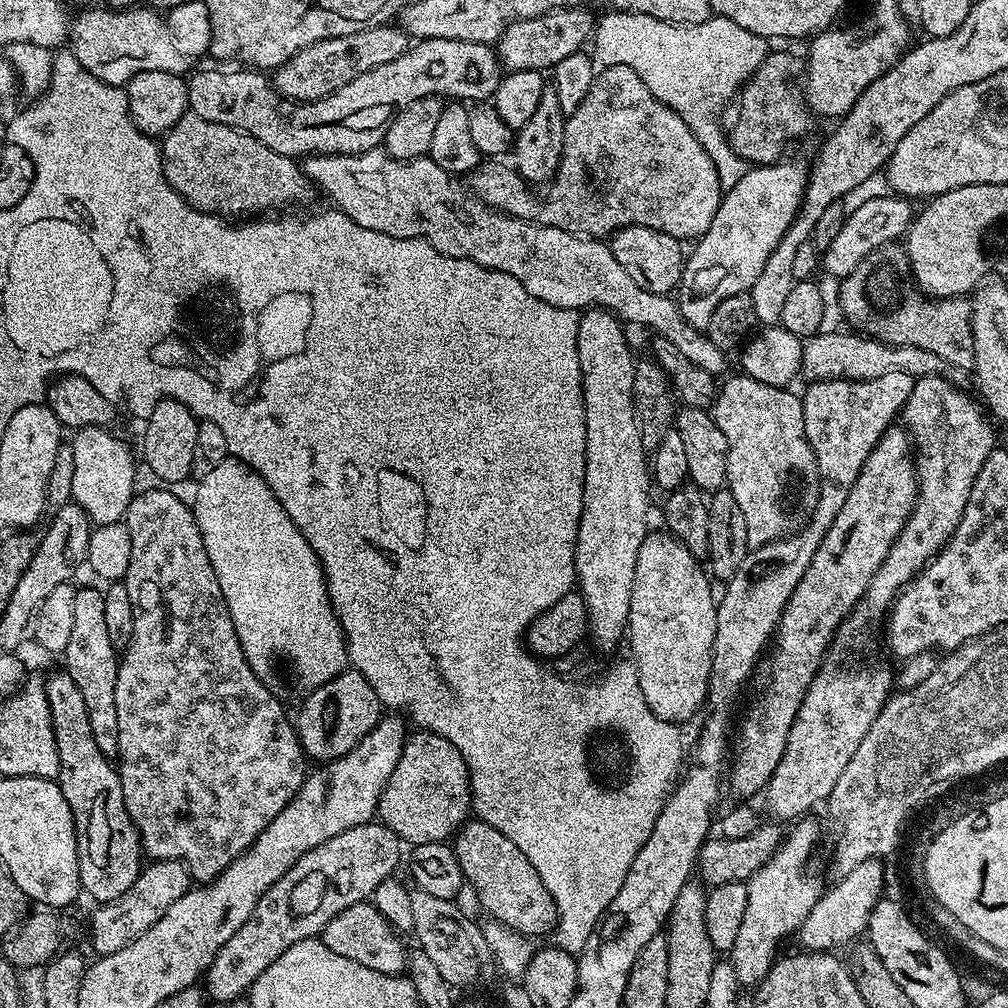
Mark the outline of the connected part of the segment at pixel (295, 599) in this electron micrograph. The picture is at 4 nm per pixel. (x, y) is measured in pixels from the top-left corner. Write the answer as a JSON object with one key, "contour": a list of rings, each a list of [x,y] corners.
{"contour":[[[235,459],[224,460],[210,474],[199,477],[196,488],[196,525],[202,534],[210,566],[218,578],[218,586],[224,595],[238,642],[244,657],[257,676],[267,677],[268,667],[275,656],[288,656],[292,672],[311,690],[322,686],[330,678],[345,671],[348,664],[348,645],[344,643],[344,631],[328,601],[328,584],[324,580],[324,568],[314,554],[310,542],[296,529],[296,523],[286,514],[270,486],[247,464]]]}

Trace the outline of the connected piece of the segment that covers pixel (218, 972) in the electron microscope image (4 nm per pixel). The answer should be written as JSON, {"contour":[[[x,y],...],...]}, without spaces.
{"contour":[[[382,822],[352,827],[302,856],[259,899],[250,918],[234,932],[204,975],[207,995],[216,1001],[243,997],[258,977],[286,949],[321,935],[331,918],[347,907],[367,901],[372,892],[395,872],[402,842]]]}

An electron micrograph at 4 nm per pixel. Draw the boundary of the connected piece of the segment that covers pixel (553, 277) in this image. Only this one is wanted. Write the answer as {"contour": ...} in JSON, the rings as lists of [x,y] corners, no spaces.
{"contour":[[[379,147],[371,148],[368,152],[355,152],[353,156],[312,154],[303,161],[302,171],[319,191],[321,188],[336,203],[333,205],[339,211],[366,230],[390,234],[396,240],[425,240],[443,256],[453,256],[455,260],[472,260],[483,268],[510,274],[510,278],[517,280],[531,296],[555,308],[605,309],[621,321],[629,320],[632,324],[641,324],[642,327],[649,328],[649,333],[670,342],[702,370],[719,374],[724,368],[726,353],[718,350],[718,346],[714,346],[714,342],[710,342],[708,335],[701,329],[690,326],[690,322],[682,318],[680,305],[671,295],[642,290],[642,286],[638,286],[638,282],[634,282],[634,278],[630,278],[630,274],[622,270],[618,258],[614,258],[611,247],[603,239],[576,236],[572,232],[552,228],[549,224],[519,220],[517,216],[497,212],[495,208],[481,204],[463,187],[460,189],[452,181],[455,179],[449,172],[442,170],[442,166],[438,166],[429,156],[419,156],[413,160],[396,160]]]}

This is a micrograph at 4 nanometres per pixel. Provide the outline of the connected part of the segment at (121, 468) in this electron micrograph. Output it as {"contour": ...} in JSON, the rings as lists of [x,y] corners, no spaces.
{"contour":[[[100,426],[81,428],[71,441],[74,450],[74,482],[71,499],[88,513],[93,525],[118,524],[125,519],[136,484],[136,464],[132,452],[116,436]]]}

